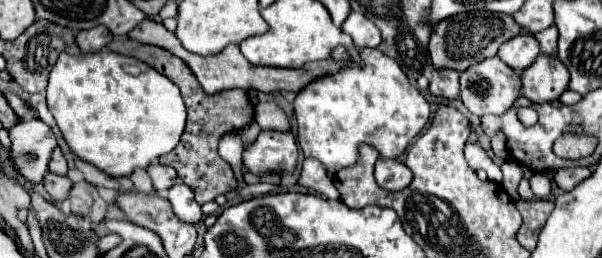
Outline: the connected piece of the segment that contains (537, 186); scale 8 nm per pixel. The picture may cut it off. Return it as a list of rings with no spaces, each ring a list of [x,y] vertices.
[[[536,172],[529,182],[535,195],[551,195],[552,181],[543,174]]]

